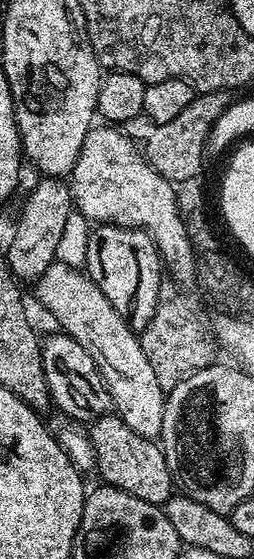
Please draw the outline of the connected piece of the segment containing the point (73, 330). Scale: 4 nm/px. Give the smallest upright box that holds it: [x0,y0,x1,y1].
[33,262,165,439]

